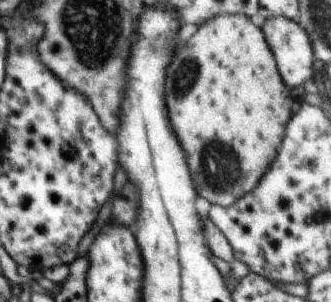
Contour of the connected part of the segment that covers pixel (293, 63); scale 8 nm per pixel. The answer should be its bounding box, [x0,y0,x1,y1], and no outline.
[261,16,313,92]

